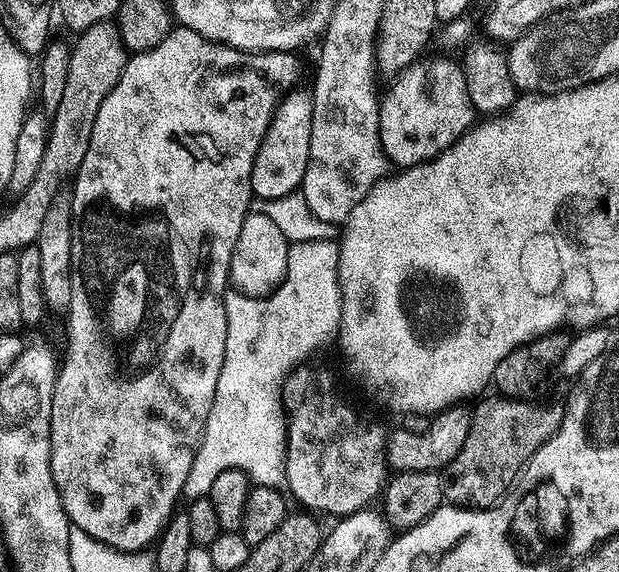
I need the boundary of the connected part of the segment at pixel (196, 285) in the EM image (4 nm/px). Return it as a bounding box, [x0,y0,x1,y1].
[50,26,302,552]

